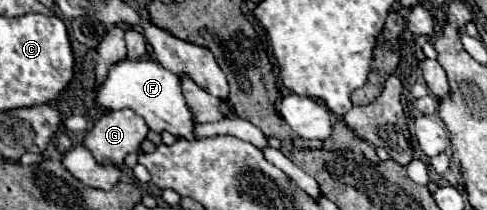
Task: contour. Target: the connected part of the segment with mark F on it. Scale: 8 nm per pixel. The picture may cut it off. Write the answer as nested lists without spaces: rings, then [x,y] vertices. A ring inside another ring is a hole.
[[[124,59],[116,63],[102,87],[96,87],[96,101],[106,109],[124,109],[130,107],[138,115],[144,117],[148,127],[156,133],[168,131],[178,139],[198,139],[194,133],[196,121],[192,119],[192,111],[182,95],[180,79],[154,61],[130,61]]]

